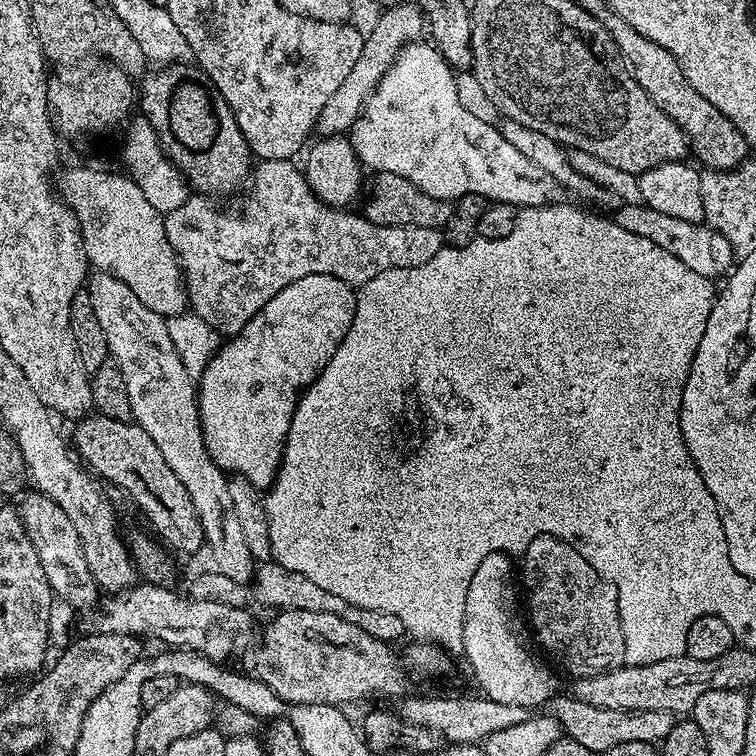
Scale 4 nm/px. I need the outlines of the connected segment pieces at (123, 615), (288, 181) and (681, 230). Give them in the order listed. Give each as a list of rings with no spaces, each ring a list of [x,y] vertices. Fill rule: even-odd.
[[[145,582],[137,583],[127,589],[126,595],[116,594],[109,599],[112,601],[109,602],[108,609],[100,616],[99,631],[127,632],[129,634],[153,632],[161,640],[161,645],[173,648],[189,648],[212,661],[227,661],[227,656],[252,632],[251,611],[248,608],[232,608],[230,605],[222,605],[217,600],[198,600],[189,598],[187,595],[185,595],[186,597],[179,596],[178,593],[179,591],[162,589]]]
[[[261,160],[253,167],[250,179],[246,184],[248,197],[244,200],[244,216],[231,216],[230,213],[223,212],[216,205],[219,203],[215,199],[204,194],[189,195],[188,200],[182,202],[182,206],[178,206],[178,210],[170,210],[164,216],[166,238],[180,263],[184,290],[188,294],[188,304],[191,311],[202,317],[206,322],[210,322],[210,326],[214,326],[214,330],[219,332],[221,337],[231,338],[237,336],[246,326],[246,322],[250,322],[250,318],[254,318],[254,314],[258,314],[258,310],[262,310],[262,306],[266,306],[266,302],[270,302],[270,298],[274,298],[274,294],[278,294],[278,290],[286,290],[286,286],[290,286],[290,282],[298,282],[298,278],[333,276],[347,284],[359,286],[370,282],[370,278],[378,278],[378,274],[382,274],[386,270],[422,266],[422,262],[430,262],[430,258],[434,258],[434,254],[438,254],[438,250],[442,246],[441,229],[423,228],[422,226],[402,226],[401,228],[398,226],[378,226],[367,220],[359,211],[352,212],[353,210],[334,208],[330,204],[323,204],[312,192],[312,187],[308,185],[307,175],[301,169],[299,172],[294,165],[295,163],[292,160]]]
[[[642,202],[638,204],[621,203],[615,209],[614,219],[618,226],[630,230],[630,234],[639,234],[642,238],[650,238],[650,242],[658,242],[658,246],[662,246],[662,250],[666,250],[666,254],[674,254],[674,258],[678,258],[678,262],[690,266],[690,270],[694,270],[694,274],[702,274],[709,278],[717,278],[716,276],[720,275],[723,277],[733,267],[734,253],[731,240],[727,240],[704,222],[691,224],[682,221],[681,218],[658,214],[658,210],[654,210]]]

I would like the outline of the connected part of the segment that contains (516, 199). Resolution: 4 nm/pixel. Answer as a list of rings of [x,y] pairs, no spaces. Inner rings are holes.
[[[428,42],[408,44],[400,50],[395,62],[370,94],[363,115],[353,123],[350,139],[352,149],[365,169],[373,168],[376,174],[402,174],[402,178],[414,182],[418,190],[434,194],[434,198],[455,202],[466,194],[478,194],[485,201],[515,204],[517,209],[521,209],[559,204],[566,196],[558,178],[546,174],[546,170],[534,166],[526,154],[514,150],[497,125],[474,118],[474,114],[470,114],[470,110],[458,102],[456,72],[452,65],[445,62],[444,55]]]

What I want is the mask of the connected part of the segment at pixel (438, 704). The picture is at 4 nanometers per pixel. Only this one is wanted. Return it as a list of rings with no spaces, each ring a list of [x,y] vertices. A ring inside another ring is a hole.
[[[408,694],[399,701],[398,711],[401,719],[414,726],[434,730],[444,737],[448,744],[480,744],[487,736],[498,730],[506,730],[506,726],[514,726],[518,722],[529,719],[529,709],[522,706],[506,706],[502,702],[494,702],[483,695],[454,696],[450,700],[438,696],[416,698]]]

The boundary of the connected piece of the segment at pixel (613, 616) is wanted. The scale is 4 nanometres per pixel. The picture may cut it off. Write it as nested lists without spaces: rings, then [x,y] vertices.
[[[542,534],[530,542],[530,546],[522,553],[524,569],[519,569],[518,576],[524,579],[522,592],[528,595],[526,600],[526,620],[530,625],[531,635],[565,668],[573,672],[573,677],[600,676],[615,668],[622,668],[626,663],[628,648],[624,645],[626,633],[620,625],[620,611],[618,610],[618,598],[616,587],[608,580],[598,575],[594,566],[574,550],[566,542],[562,542],[557,536]]]

